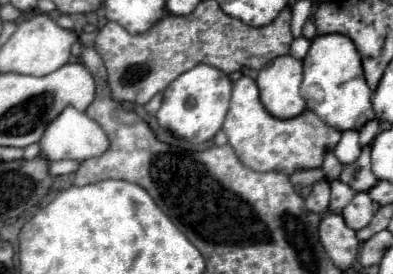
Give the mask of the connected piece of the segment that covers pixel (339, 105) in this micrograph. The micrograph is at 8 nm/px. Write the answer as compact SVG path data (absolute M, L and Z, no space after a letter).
M322 34L310 44L304 58L304 82L300 88L306 106L336 130L360 130L374 118L370 88L364 80L362 58L356 44L344 34Z

